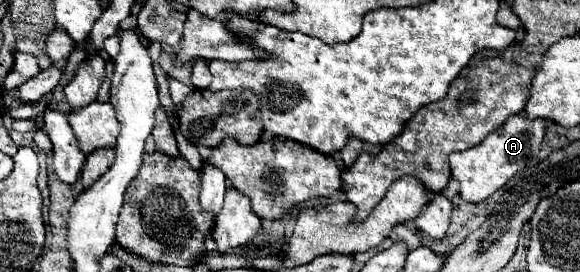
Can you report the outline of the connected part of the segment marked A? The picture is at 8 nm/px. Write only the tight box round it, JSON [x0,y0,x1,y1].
[449,113,545,203]

